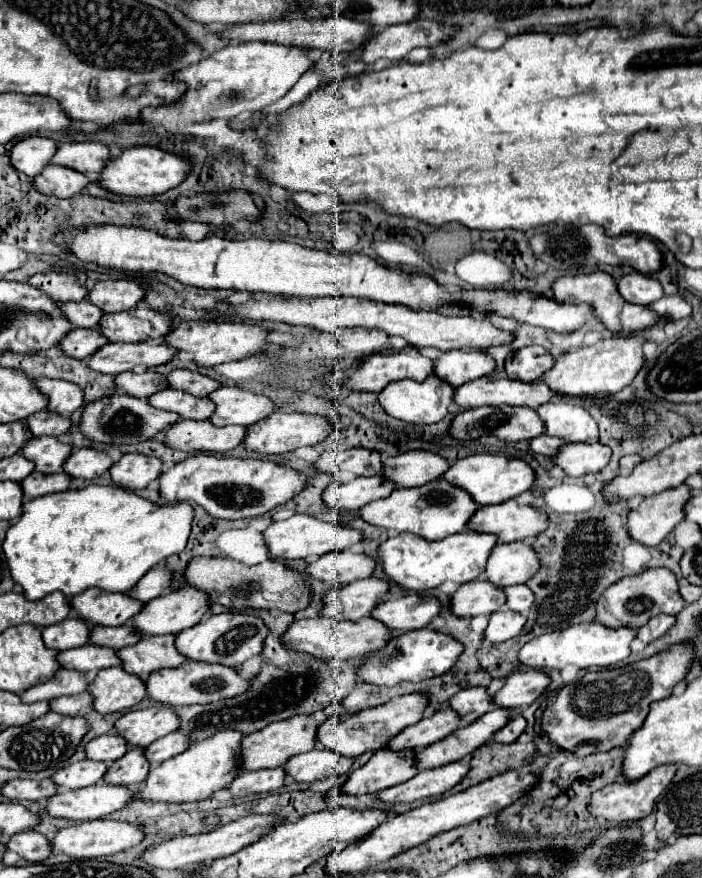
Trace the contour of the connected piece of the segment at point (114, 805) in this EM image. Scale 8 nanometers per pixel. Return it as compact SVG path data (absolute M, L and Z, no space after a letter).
M103 782L55 794L47 800L47 812L57 818L97 820L125 808L133 798L135 794L127 786L111 786Z

